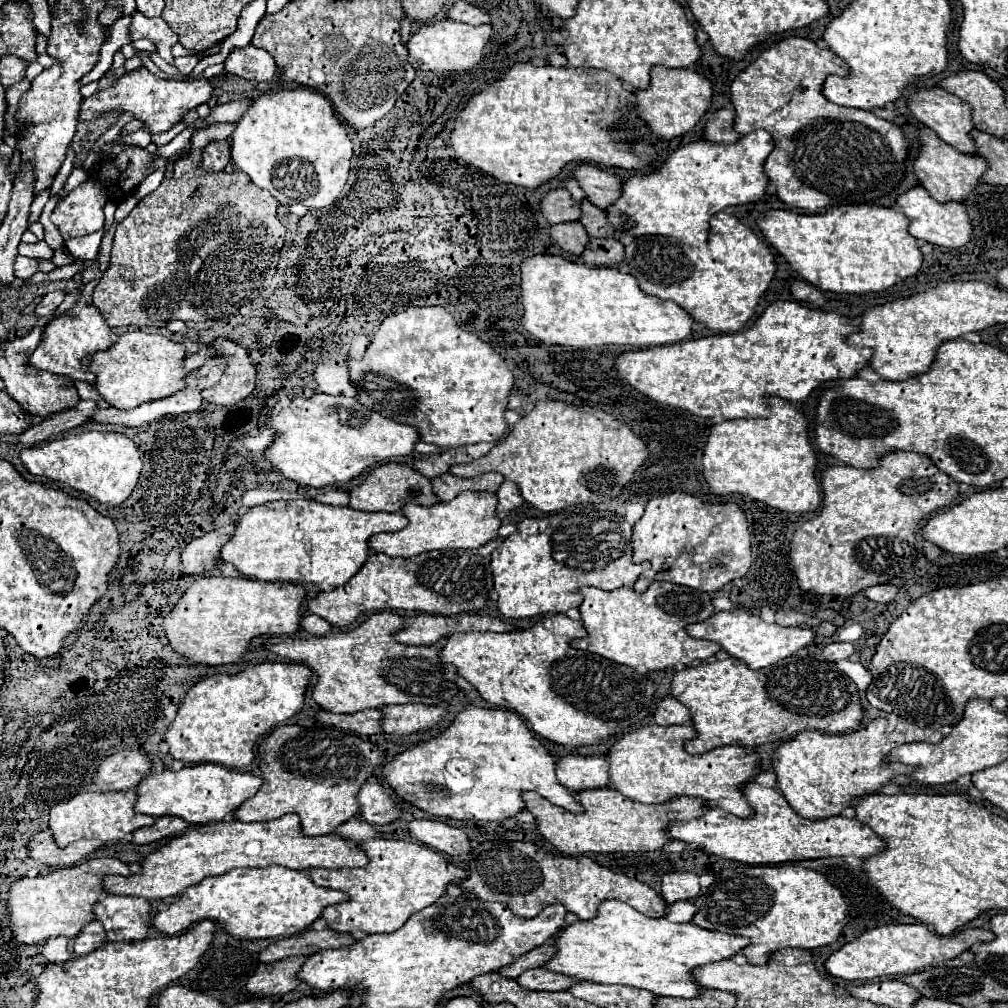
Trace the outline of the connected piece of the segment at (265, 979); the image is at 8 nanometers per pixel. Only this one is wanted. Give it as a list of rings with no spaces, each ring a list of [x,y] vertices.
[[[295,955],[271,965],[259,965],[257,973],[247,981],[247,989],[255,997],[285,995],[299,985],[297,973],[307,961],[307,955]]]

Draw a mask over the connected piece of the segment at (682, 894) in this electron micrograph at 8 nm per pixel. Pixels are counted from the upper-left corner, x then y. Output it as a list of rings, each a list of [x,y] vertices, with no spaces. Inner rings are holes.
[[[667,873],[663,877],[661,885],[661,895],[667,903],[683,901],[683,899],[693,899],[699,895],[699,877],[695,873]]]

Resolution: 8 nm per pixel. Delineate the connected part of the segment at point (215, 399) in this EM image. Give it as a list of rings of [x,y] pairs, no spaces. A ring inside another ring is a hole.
[[[217,339],[211,347],[215,349],[213,355],[225,355],[225,359],[229,359],[229,367],[221,381],[213,389],[203,391],[201,395],[205,401],[215,405],[237,405],[255,389],[257,373],[251,365],[249,353],[241,345],[235,345],[231,339]]]

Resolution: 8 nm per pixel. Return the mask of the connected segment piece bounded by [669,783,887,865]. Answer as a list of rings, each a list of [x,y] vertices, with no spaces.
[[[747,783],[743,787],[745,797],[755,809],[755,815],[749,819],[739,819],[723,809],[711,809],[701,819],[693,819],[689,823],[673,823],[669,827],[669,835],[673,839],[693,843],[703,847],[703,851],[713,853],[717,857],[751,863],[751,865],[777,865],[789,861],[805,861],[805,859],[821,859],[821,857],[843,857],[853,855],[859,859],[869,859],[875,853],[885,849],[885,841],[875,835],[865,823],[847,817],[833,817],[811,821],[799,817],[787,799],[775,791],[761,787],[759,783]]]

